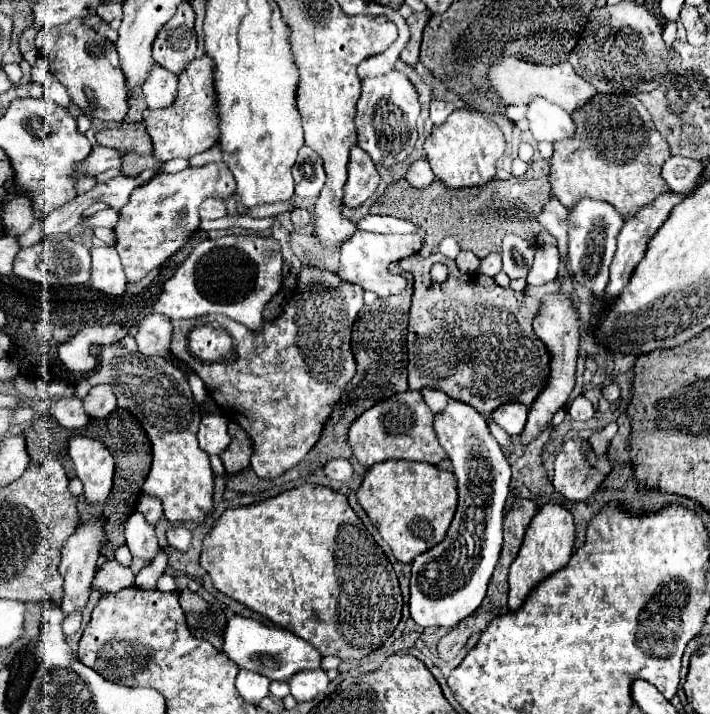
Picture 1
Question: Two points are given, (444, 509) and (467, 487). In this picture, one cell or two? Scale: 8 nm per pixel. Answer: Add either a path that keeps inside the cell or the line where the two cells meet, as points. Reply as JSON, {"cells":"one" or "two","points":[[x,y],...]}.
{"cells":"two","points":[[412,562],[420,554],[428,552],[430,548],[436,546],[436,544],[441,544],[448,533],[458,507],[459,498],[457,480],[453,472]]}

